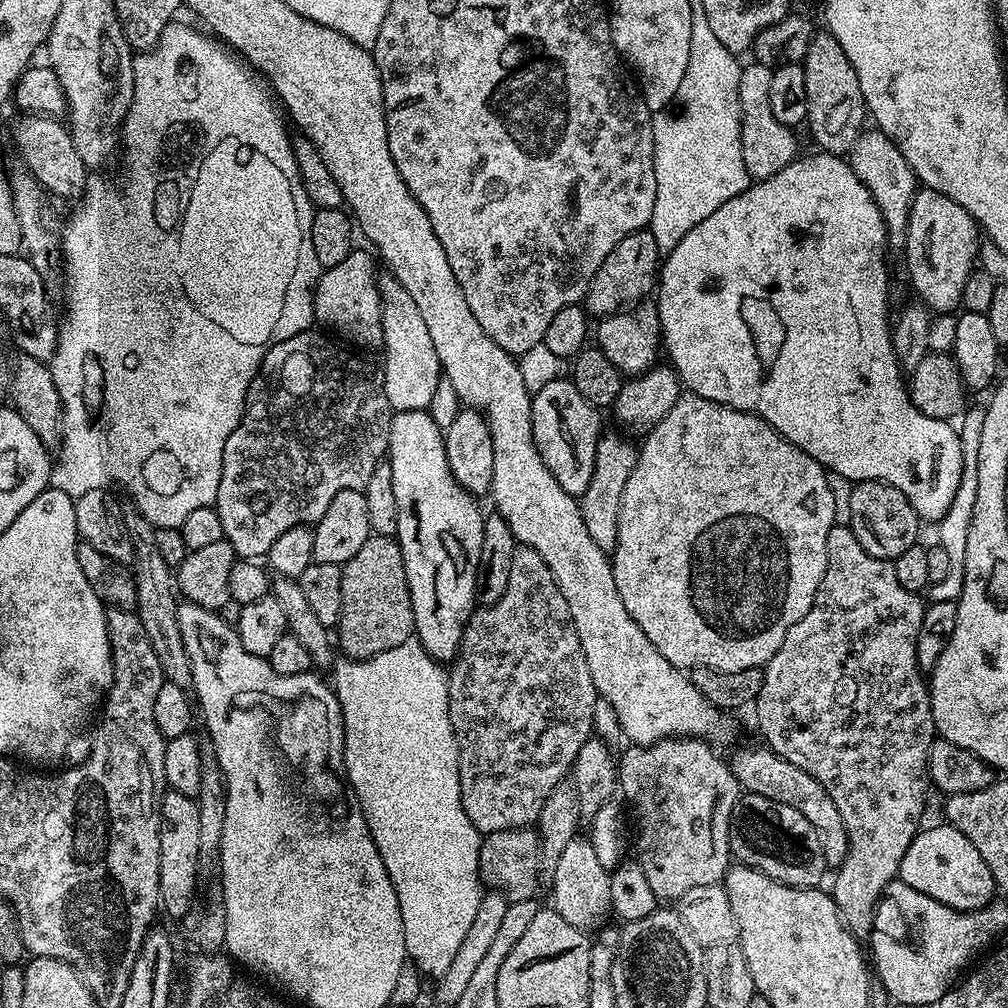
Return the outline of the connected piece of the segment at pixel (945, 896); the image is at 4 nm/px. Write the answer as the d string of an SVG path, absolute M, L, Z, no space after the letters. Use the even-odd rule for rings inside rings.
M940 822L937 828L927 828L917 832L915 838L910 842L910 850L906 850L906 858L902 858L900 863L899 880L906 886L959 912L978 912L982 908L987 908L989 904L993 903L998 889L990 874L990 866L986 866L986 858L982 858L982 854L978 854L974 842L970 842L970 838L966 838L966 834L962 834L962 830L953 828L947 822Z

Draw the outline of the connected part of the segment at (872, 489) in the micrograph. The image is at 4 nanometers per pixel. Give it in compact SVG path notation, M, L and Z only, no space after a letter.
M861 480L853 483L851 488L852 493L848 496L850 527L858 542L862 542L866 554L891 562L918 543L922 521L902 490L881 480Z

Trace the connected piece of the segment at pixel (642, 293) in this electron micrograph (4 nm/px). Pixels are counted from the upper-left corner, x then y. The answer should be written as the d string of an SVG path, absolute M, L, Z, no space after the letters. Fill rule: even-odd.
M641 230L622 238L622 242L606 254L606 262L598 266L598 274L594 274L588 294L582 301L583 307L593 317L603 318L614 315L625 306L640 303L649 295L651 288L653 291L657 287L661 263L662 253L651 230Z

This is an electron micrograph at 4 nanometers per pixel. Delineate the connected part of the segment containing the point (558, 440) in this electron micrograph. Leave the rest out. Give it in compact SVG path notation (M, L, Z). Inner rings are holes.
M568 378L542 386L542 390L535 392L532 397L532 437L538 454L542 454L542 460L546 462L550 474L558 478L558 486L562 486L566 494L577 498L586 494L586 486L590 486L590 476L594 474L594 458L602 431L600 416L598 409L590 402L586 402L582 394L578 394L578 386L574 386Z

